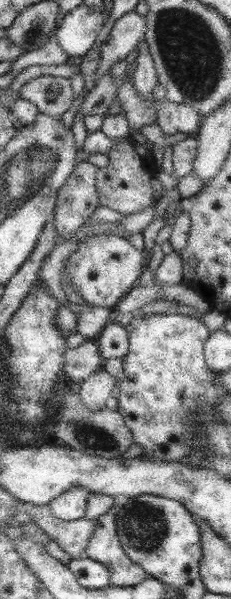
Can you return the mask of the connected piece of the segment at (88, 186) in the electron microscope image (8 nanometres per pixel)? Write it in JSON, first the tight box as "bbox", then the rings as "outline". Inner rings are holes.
{"bbox":[54,159,100,241],"outline":[[[82,159],[62,186],[54,219],[60,241],[69,240],[100,209],[98,172],[99,167]]]}

